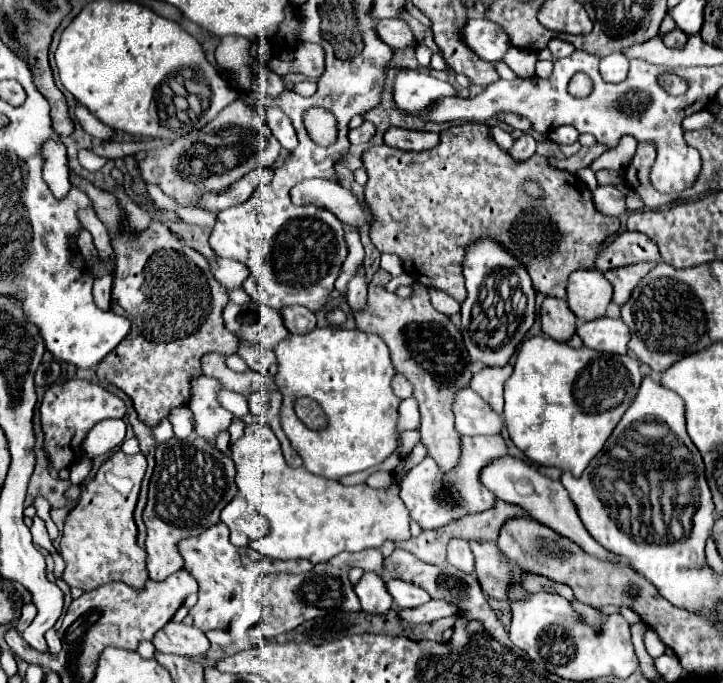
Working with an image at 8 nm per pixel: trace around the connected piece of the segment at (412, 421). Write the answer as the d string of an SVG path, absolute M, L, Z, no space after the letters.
M408 398L398 408L398 432L418 430L420 426L420 410L414 398Z

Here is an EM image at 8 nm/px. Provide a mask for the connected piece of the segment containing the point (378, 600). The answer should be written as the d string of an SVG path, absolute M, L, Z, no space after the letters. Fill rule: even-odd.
M364 572L364 576L360 578L360 582L356 584L354 590L366 612L384 614L392 606L392 596L386 590L384 578L376 572Z

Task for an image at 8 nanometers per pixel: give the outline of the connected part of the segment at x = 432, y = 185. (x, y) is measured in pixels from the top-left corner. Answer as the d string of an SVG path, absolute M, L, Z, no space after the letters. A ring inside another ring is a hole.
M458 124L458 126L450 126L448 130L444 130L440 134L440 144L432 150L424 150L424 152L404 152L404 150L396 150L396 148L388 148L388 146L370 146L364 154L362 154L362 162L364 162L364 168L368 172L368 182L366 182L366 204L370 206L370 212L374 214L374 222L372 222L372 228L370 228L370 236L372 236L372 242L374 246L380 250L380 252L388 252L388 254L396 254L400 260L402 260L402 266L404 266L404 272L418 284L422 286L428 286L428 288L434 288L436 290L442 290L446 294L450 294L454 300L458 302L464 302L466 298L466 288L464 288L464 278L462 278L462 258L464 258L464 248L478 240L478 238L484 238L484 236L490 236L490 238L496 238L498 242L502 242L510 254L514 254L518 260L522 260L530 272L530 278L534 282L534 288L538 292L542 292L544 296L554 296L554 298L566 298L566 282L568 282L568 276L574 272L574 270L580 270L580 268L592 268L594 266L594 260L596 260L596 254L600 250L600 244L608 238L608 236L614 236L618 230L620 230L620 220L618 218L608 218L604 214L600 214L596 208L594 208L594 202L592 202L592 194L588 190L588 186L576 176L576 174L570 174L570 172L564 172L564 170L556 170L556 168L550 168L548 166L548 158L540 156L540 154L534 154L530 160L526 162L514 162L512 156L498 148L494 144L494 140L490 138L488 134L488 126L484 124ZM524 180L538 180L546 192L546 198L542 200L534 200L530 196L526 196L522 192L522 184Z

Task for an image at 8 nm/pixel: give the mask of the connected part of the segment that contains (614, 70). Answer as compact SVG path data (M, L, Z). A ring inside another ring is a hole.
M612 52L604 56L600 60L600 74L606 82L612 82L612 84L622 82L628 74L628 58L624 58L624 54L620 52Z

